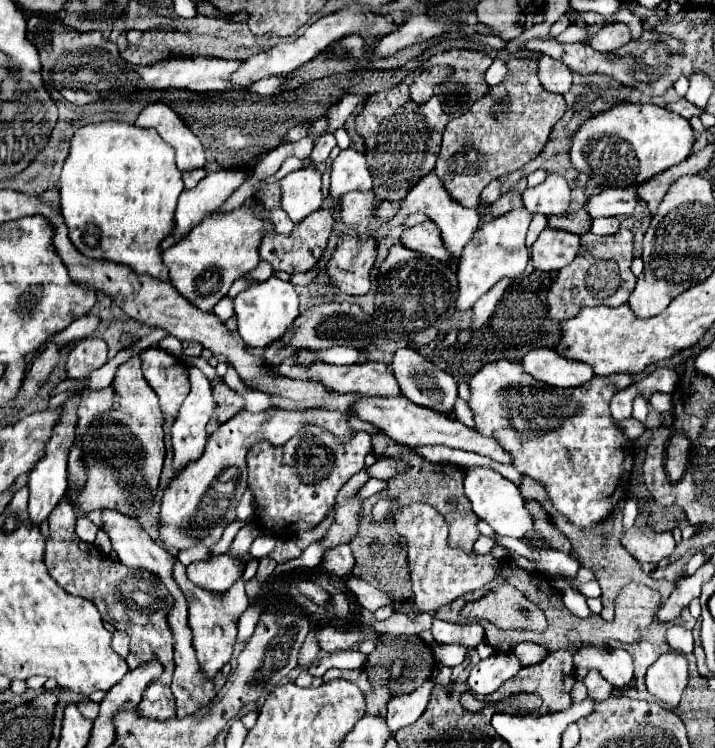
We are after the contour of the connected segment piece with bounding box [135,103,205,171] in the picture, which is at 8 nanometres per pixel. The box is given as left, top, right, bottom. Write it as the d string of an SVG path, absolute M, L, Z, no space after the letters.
M151 103L147 105L137 121L137 127L153 127L157 133L175 149L177 167L181 171L203 167L205 165L205 151L197 135L183 123L183 119L165 103Z

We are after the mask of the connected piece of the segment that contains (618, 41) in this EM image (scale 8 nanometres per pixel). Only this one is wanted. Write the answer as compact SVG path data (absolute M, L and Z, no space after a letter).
M609 23L609 25L603 25L591 39L589 39L589 45L597 51L605 51L605 53L611 53L615 51L617 47L625 45L627 41L631 39L631 29L625 25L625 23Z

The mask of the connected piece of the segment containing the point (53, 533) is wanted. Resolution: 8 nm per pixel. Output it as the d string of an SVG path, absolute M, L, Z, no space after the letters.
M65 499L53 509L49 515L49 537L45 547L45 565L51 573L51 577L71 595L89 597L93 605L99 609L103 621L111 623L119 631L125 631L131 639L127 663L131 669L139 667L141 663L159 657L159 661L165 667L165 673L161 679L153 681L143 691L143 699L139 703L141 713L151 719L173 719L175 699L171 693L171 673L173 673L173 639L171 631L165 623L165 607L169 607L169 595L165 595L165 589L161 583L157 583L157 577L147 571L129 569L123 563L113 561L109 555L101 553L99 549L89 549L89 543L81 541L75 535L75 521L77 511L67 503Z

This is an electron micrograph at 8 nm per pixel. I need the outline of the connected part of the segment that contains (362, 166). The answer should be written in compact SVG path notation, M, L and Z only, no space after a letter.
M353 147L341 151L331 165L331 187L329 197L341 199L351 191L369 191L371 189L371 173L367 161Z

